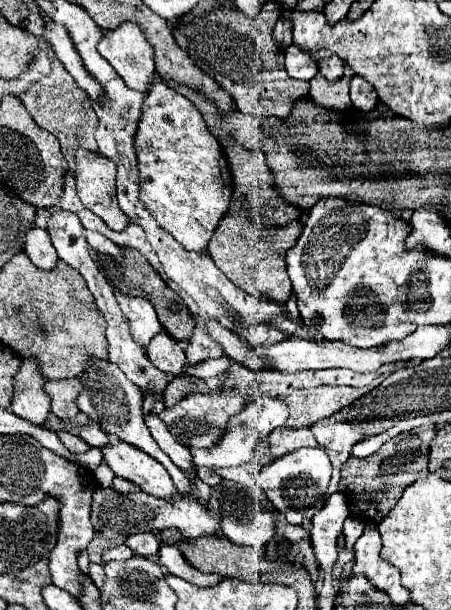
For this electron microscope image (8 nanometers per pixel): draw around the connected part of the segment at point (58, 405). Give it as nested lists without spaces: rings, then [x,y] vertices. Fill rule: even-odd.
[[[78,377],[72,379],[54,379],[46,381],[46,393],[52,397],[52,413],[60,419],[74,419],[78,413],[76,397],[82,391],[82,383]]]

